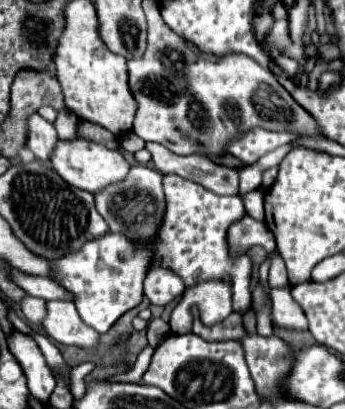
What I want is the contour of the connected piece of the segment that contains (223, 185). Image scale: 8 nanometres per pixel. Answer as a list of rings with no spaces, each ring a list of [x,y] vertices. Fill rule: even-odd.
[[[148,142],[146,150],[162,174],[178,174],[216,194],[238,194],[238,172],[232,168],[218,166],[204,156],[176,156],[154,142]]]

